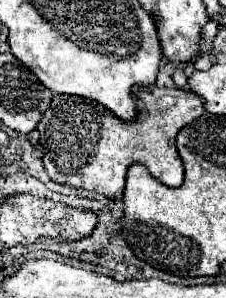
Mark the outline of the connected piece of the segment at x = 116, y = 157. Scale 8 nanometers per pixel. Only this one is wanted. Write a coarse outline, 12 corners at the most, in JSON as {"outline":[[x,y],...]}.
{"outline":[[144,88],[138,118],[58,94],[38,124],[48,178],[120,200],[130,164],[168,186],[192,92]]}

